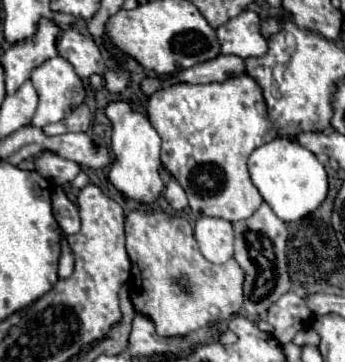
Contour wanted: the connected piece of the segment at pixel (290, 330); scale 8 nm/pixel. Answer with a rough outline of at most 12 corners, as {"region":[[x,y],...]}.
{"region":[[295,292],[267,310],[273,336],[287,344],[313,314]]}

